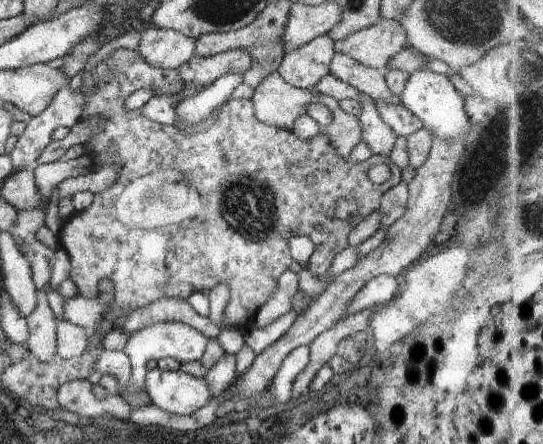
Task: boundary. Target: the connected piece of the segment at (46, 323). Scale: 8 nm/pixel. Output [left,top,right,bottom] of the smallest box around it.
[25,290,57,362]

